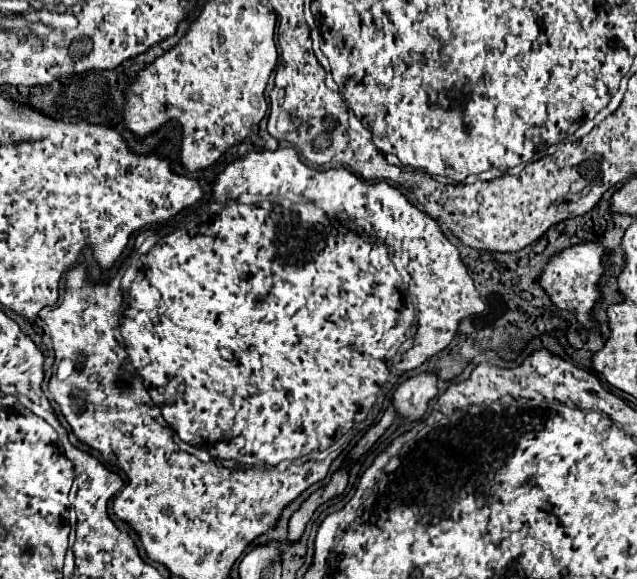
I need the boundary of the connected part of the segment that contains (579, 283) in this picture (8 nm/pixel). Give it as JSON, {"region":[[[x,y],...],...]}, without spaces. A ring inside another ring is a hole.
{"region":[[[580,243],[580,245],[568,247],[568,249],[560,251],[556,257],[552,257],[552,261],[546,265],[546,269],[542,273],[542,287],[546,289],[546,293],[550,295],[554,305],[558,309],[574,311],[578,321],[586,329],[594,327],[590,311],[592,311],[594,303],[600,299],[600,291],[596,287],[596,281],[602,273],[602,263],[600,263],[602,253],[604,253],[604,247],[598,243]]]}

